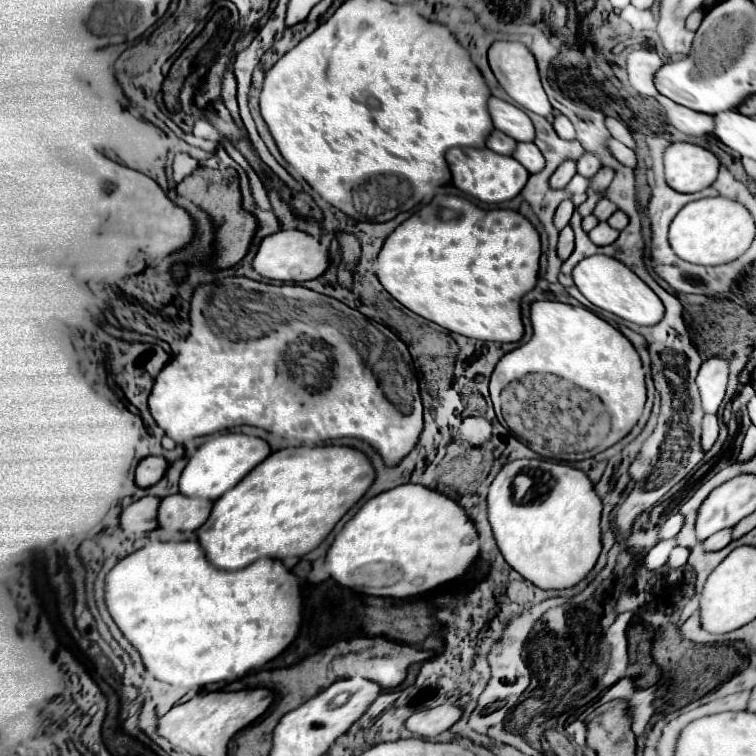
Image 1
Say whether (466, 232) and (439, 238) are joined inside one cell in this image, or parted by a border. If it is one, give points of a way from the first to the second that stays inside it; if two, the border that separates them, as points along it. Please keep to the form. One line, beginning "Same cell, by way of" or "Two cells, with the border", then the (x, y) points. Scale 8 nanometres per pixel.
Same cell, by way of (452, 233)

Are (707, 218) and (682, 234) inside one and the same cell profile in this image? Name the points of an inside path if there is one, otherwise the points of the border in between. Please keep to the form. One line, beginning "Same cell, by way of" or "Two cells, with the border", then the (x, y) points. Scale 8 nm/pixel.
Same cell, by way of (694, 225)

